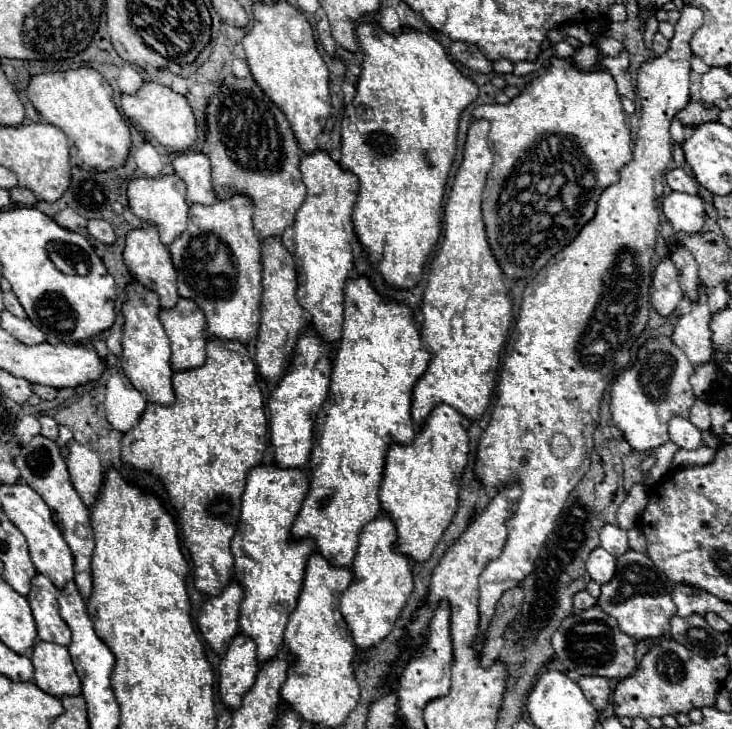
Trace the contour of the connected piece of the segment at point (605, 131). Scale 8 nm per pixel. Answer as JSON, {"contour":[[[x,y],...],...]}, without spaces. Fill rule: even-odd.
{"contour":[[[553,55],[549,59],[549,65],[545,67],[545,71],[541,75],[537,75],[533,81],[529,81],[517,97],[513,97],[505,105],[493,103],[493,105],[475,107],[473,119],[487,119],[491,123],[489,143],[495,151],[495,161],[493,161],[493,167],[487,175],[487,183],[485,183],[485,191],[483,191],[483,219],[485,219],[491,249],[493,249],[493,253],[495,253],[495,257],[497,257],[497,261],[499,261],[499,265],[501,265],[501,269],[507,277],[533,277],[551,257],[555,257],[561,249],[565,249],[579,235],[579,231],[595,217],[599,195],[609,185],[619,181],[619,171],[631,161],[631,133],[625,125],[623,107],[621,107],[621,101],[619,101],[619,93],[615,89],[615,79],[611,77],[611,73],[605,67],[597,65],[589,71],[583,71],[583,69],[577,69],[573,57]]]}

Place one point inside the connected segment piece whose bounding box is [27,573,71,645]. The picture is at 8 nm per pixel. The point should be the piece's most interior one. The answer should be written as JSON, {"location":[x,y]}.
{"location":[43,596]}

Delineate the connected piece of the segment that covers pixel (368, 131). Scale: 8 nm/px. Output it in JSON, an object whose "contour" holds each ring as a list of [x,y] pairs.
{"contour":[[[367,21],[357,25],[357,39],[363,49],[361,77],[357,95],[345,109],[341,123],[341,167],[359,177],[353,225],[381,275],[391,285],[409,289],[419,283],[423,263],[441,235],[441,203],[455,159],[457,125],[461,111],[477,99],[477,85],[457,69],[441,43],[427,33],[409,27],[403,27],[401,33],[387,33],[379,23]]]}

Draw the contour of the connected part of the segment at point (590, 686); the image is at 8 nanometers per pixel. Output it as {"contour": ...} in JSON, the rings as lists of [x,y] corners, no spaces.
{"contour":[[[585,675],[585,677],[579,677],[577,685],[581,687],[581,691],[585,693],[585,697],[593,703],[593,707],[597,711],[601,711],[607,705],[609,695],[611,695],[611,687],[609,687],[609,681],[605,677]]]}

